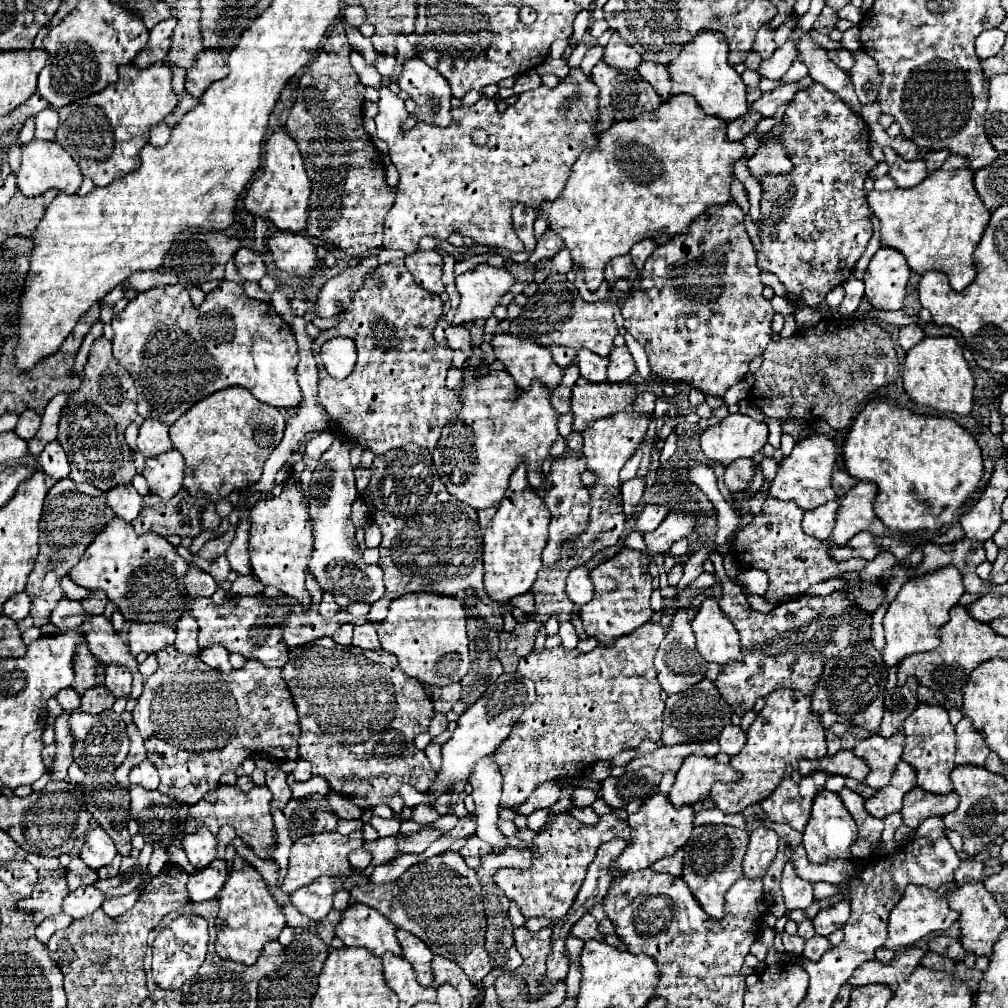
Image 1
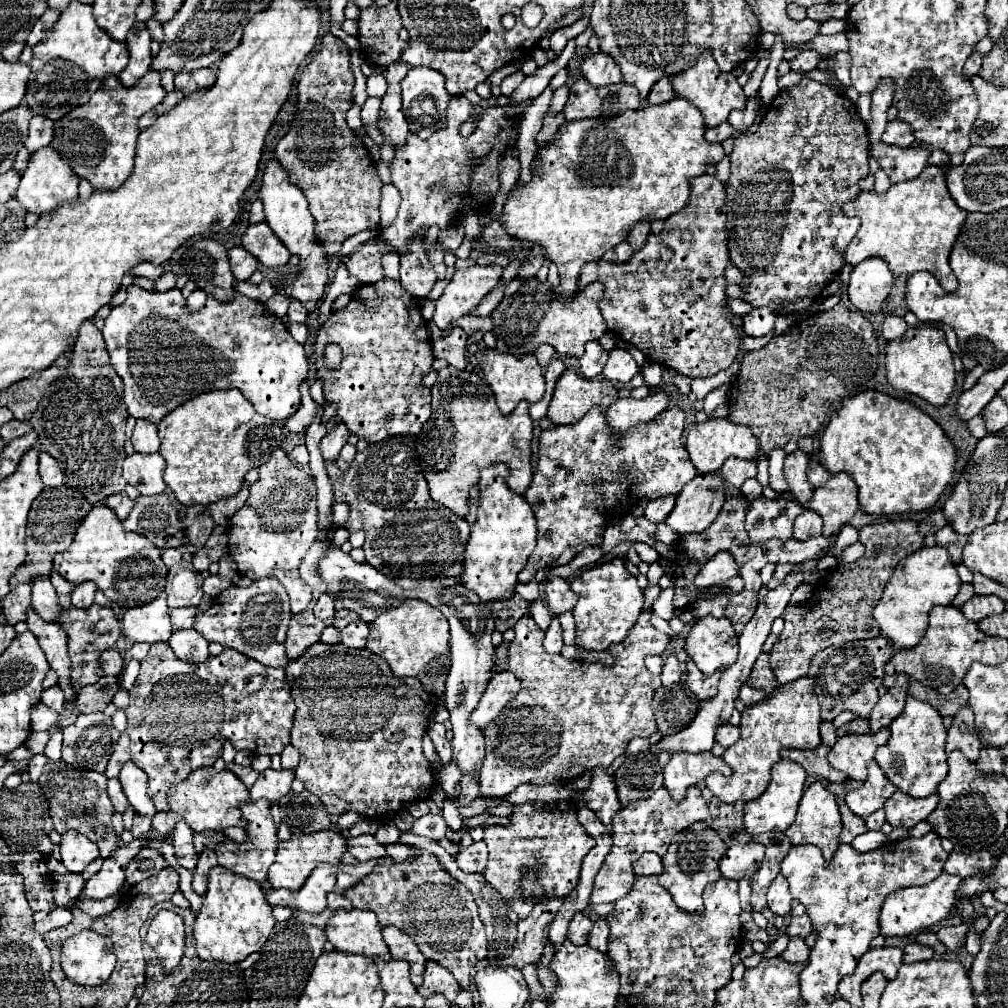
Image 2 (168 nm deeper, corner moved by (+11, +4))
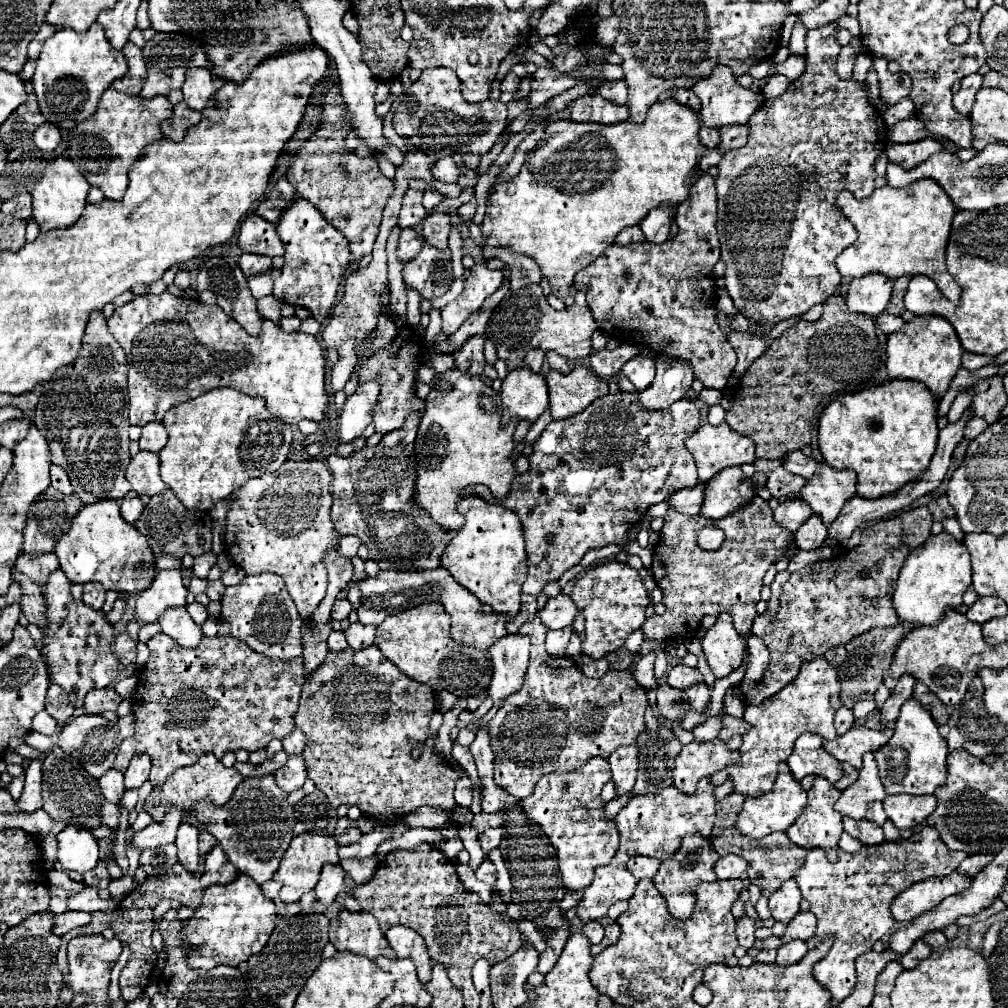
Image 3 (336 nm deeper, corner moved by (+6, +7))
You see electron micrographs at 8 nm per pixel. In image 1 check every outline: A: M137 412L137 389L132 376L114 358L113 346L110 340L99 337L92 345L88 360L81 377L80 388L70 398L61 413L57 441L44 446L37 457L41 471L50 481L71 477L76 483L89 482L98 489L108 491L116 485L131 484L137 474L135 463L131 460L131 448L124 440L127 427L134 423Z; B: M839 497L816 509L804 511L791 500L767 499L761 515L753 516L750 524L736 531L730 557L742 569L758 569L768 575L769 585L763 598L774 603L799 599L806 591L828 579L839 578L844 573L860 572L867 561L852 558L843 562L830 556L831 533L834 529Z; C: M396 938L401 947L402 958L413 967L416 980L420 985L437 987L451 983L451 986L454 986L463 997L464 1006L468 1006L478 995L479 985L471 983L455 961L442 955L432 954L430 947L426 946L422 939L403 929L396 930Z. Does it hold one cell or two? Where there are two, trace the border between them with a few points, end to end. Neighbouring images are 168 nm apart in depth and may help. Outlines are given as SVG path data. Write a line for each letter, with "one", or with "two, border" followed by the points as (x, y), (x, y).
A: two, border (57, 439), (67, 456), (70, 466), (69, 475)
B: two, border (805, 512), (800, 521), (801, 528), (815, 538), (830, 540)
C: two, border (433, 954), (431, 967), (435, 985)

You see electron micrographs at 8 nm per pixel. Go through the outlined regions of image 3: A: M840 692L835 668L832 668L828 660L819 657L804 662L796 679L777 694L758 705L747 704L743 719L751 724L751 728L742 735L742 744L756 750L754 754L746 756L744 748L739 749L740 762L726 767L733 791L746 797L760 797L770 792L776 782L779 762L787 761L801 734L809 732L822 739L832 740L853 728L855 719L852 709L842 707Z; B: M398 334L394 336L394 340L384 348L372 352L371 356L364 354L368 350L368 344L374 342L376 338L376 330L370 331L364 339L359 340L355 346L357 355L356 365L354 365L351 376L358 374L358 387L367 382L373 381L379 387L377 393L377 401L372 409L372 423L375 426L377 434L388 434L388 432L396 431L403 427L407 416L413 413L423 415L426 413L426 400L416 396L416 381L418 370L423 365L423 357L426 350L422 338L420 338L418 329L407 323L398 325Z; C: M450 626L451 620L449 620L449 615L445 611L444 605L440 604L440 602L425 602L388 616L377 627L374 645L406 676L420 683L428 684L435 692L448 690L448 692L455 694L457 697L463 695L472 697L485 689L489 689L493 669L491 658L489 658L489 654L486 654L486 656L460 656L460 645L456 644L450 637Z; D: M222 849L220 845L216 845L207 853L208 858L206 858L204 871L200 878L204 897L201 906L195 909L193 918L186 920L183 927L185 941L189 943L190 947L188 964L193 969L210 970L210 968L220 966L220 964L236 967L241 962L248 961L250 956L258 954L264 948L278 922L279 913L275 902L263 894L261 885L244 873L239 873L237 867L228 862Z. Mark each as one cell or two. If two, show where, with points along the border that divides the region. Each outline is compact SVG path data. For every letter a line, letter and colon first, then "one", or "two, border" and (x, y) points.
A: two, border (841, 706), (833, 715), (833, 726), (837, 734)
B: one
C: one
D: two, border (238, 872), (233, 880), (229, 880), (226, 883), (214, 883), (204, 889)

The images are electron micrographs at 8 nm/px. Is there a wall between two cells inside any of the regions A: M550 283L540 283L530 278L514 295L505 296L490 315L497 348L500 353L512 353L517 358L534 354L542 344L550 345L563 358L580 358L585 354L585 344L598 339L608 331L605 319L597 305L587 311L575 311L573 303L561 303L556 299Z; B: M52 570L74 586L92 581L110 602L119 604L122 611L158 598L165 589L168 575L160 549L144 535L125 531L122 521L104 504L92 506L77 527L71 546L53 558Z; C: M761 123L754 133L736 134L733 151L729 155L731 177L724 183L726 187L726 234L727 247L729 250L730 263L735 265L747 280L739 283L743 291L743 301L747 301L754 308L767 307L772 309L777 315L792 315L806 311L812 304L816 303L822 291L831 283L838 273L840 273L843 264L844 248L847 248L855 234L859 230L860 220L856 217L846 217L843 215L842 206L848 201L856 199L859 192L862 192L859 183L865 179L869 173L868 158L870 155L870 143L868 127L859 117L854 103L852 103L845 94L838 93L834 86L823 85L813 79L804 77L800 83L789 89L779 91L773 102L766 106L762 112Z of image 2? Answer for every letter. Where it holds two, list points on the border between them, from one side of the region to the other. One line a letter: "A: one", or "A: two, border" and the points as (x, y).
A: one
B: one
C: one

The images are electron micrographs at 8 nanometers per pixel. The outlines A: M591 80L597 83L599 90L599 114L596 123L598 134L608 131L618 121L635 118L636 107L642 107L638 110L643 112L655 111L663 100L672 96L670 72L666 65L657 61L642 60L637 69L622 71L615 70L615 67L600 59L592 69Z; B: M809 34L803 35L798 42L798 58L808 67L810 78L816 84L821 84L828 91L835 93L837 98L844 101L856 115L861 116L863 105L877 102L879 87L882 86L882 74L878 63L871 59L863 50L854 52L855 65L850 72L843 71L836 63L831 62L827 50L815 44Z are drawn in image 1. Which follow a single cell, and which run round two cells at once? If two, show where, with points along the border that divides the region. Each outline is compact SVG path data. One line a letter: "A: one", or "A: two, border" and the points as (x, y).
A: two, border (637, 69), (637, 72), (656, 91), (662, 100)
B: two, border (849, 72), (848, 75), (856, 96), (863, 104)

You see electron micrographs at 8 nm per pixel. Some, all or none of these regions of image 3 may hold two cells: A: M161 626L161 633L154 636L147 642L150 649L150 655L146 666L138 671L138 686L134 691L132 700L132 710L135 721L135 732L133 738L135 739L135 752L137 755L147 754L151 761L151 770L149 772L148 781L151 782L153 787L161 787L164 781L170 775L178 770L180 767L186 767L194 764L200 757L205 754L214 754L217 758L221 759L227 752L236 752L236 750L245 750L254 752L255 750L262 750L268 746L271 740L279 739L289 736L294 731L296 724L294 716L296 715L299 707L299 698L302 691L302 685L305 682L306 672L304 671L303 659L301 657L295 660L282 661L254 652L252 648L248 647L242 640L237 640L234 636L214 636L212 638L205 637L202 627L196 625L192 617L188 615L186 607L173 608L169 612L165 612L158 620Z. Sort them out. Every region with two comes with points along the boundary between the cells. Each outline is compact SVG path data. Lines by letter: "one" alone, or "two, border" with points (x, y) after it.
A: two, border (161, 633), (163, 632), (168, 635), (177, 644), (193, 649), (205, 637)

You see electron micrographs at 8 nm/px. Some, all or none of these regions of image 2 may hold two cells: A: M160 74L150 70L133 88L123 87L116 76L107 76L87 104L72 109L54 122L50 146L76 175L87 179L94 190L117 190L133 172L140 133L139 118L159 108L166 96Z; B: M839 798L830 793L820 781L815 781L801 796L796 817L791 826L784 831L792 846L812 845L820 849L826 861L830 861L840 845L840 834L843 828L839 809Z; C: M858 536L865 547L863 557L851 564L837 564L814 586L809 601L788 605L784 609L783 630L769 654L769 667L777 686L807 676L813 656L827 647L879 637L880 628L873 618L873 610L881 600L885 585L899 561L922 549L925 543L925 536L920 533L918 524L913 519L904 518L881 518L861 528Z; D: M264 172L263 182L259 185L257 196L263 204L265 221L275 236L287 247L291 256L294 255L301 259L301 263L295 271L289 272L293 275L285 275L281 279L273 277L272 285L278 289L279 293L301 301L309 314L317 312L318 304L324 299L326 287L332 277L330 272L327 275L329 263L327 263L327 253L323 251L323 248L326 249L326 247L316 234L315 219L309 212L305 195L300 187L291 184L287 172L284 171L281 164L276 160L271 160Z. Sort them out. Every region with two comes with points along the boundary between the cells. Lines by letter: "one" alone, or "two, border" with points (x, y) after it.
A: one
B: one
C: one
D: one

